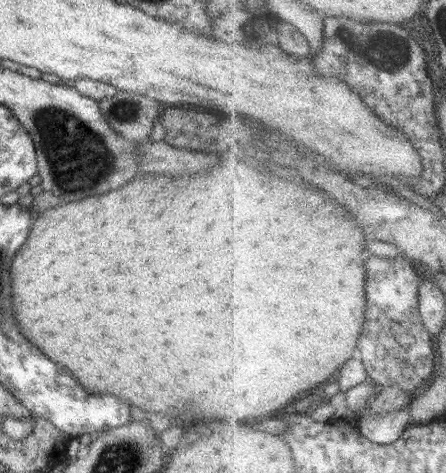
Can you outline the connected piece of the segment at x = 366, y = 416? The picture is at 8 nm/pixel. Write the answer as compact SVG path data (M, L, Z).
M412 408L390 412L390 414L364 413L359 417L357 424L360 430L378 444L392 444L400 440L407 428L412 424Z

